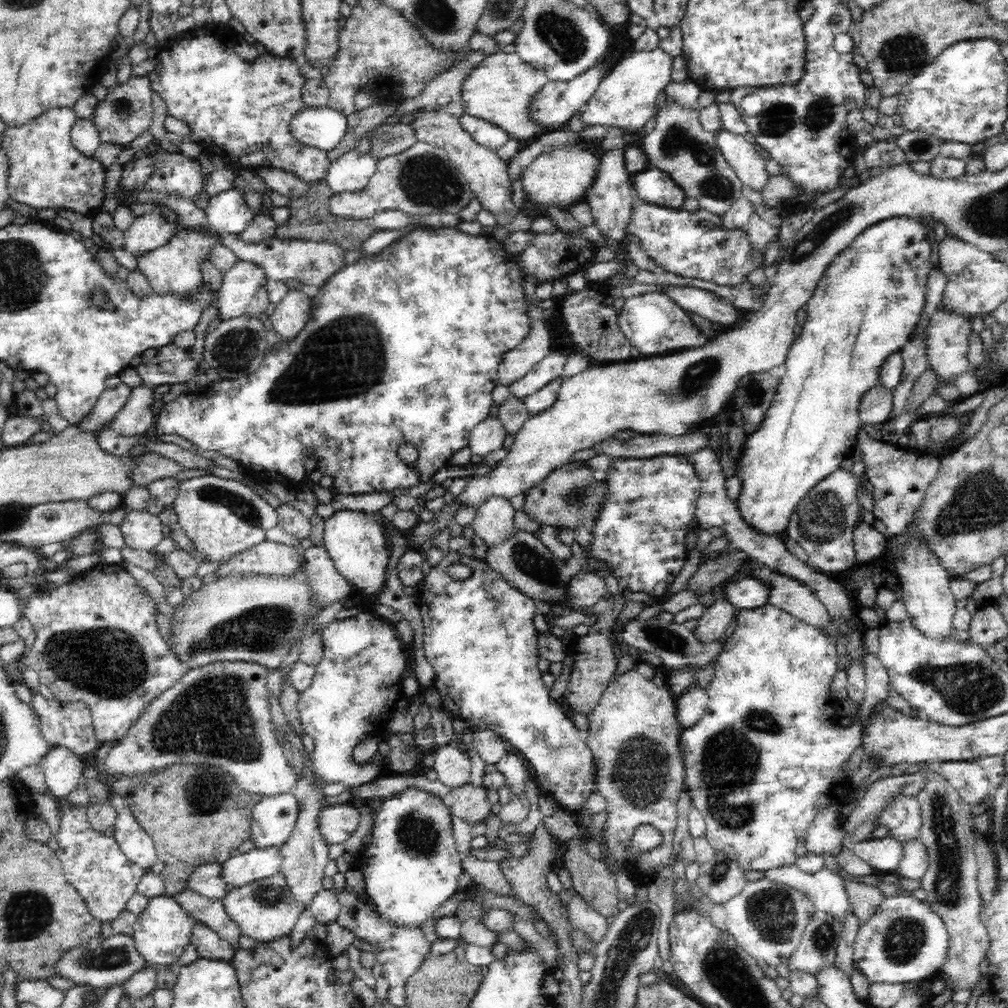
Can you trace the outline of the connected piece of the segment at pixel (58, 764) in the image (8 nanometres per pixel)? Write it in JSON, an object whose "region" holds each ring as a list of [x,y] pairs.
{"region":[[[64,746],[54,747],[43,762],[47,792],[64,801],[85,780],[82,771],[85,764],[72,750]]]}

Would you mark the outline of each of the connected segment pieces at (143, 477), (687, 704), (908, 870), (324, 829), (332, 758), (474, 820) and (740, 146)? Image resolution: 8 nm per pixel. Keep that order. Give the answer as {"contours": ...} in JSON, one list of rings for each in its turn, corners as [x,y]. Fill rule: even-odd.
{"contours":[[[[152,452],[132,459],[134,459],[134,468],[130,471],[132,471],[135,486],[147,487],[154,480],[175,478],[177,474],[186,470],[186,467],[182,467],[178,462]]],[[[694,686],[677,699],[676,715],[682,729],[692,728],[706,714],[709,704],[707,690]]],[[[915,836],[903,845],[903,856],[895,874],[908,880],[920,880],[926,874],[927,868],[925,843],[919,836]]],[[[352,803],[328,805],[318,816],[318,831],[325,843],[342,844],[357,830],[361,811]]],[[[362,609],[355,617],[344,620],[333,620],[321,632],[324,649],[322,660],[315,666],[311,686],[299,694],[298,711],[302,722],[303,734],[314,739],[312,755],[313,772],[326,782],[342,783],[347,787],[357,787],[377,778],[370,776],[348,776],[348,762],[368,736],[378,734],[388,738],[387,726],[397,711],[396,704],[403,696],[401,676],[408,666],[402,641],[397,636],[393,624],[380,618],[375,612]]],[[[468,783],[453,788],[443,798],[448,803],[452,815],[472,826],[484,821],[491,814],[487,789],[484,786]]],[[[720,130],[716,133],[716,145],[743,184],[758,192],[768,184],[766,159],[754,149],[754,143],[747,142],[743,135]]]]}

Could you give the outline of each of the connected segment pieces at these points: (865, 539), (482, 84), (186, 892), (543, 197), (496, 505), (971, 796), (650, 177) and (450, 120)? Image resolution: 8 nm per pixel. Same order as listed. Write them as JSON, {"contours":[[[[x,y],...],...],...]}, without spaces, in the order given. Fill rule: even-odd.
{"contours":[[[[862,520],[854,528],[854,544],[857,562],[868,565],[887,549],[887,538]]],[[[502,50],[495,54],[488,55],[466,74],[462,82],[462,110],[476,118],[494,123],[505,130],[512,138],[535,139],[545,131],[532,123],[530,116],[527,116],[527,107],[530,100],[542,86],[548,82],[548,77],[541,70],[534,68],[526,62],[518,62],[516,54],[506,54]],[[512,56],[512,66],[508,66],[508,60]]],[[[188,887],[174,894],[174,899],[193,919],[211,928],[222,940],[229,942],[234,950],[239,949],[241,936],[239,926],[228,916],[222,899],[200,896]]],[[[573,145],[571,147],[556,148],[538,155],[521,175],[525,201],[540,206],[558,208],[565,210],[576,203],[584,202],[586,192],[592,186],[594,177],[598,172],[598,158],[588,147]]],[[[490,496],[480,502],[473,518],[475,534],[482,539],[487,548],[500,544],[514,536],[514,513],[510,499],[503,496]]],[[[943,761],[939,764],[940,773],[946,777],[946,780],[959,792],[964,802],[970,804],[973,808],[975,805],[982,804],[986,796],[993,797],[997,788],[986,778],[984,769],[975,761]]],[[[646,168],[633,178],[636,199],[672,210],[683,208],[687,198],[682,187],[659,168]]],[[[416,109],[409,114],[407,120],[414,129],[418,141],[433,144],[445,150],[448,159],[458,167],[462,176],[469,182],[475,201],[478,201],[484,210],[496,216],[496,225],[509,229],[510,233],[530,232],[533,218],[530,218],[524,210],[516,208],[513,203],[512,183],[506,172],[508,163],[500,159],[495,150],[476,143],[474,138],[462,129],[460,119],[446,112]]]]}

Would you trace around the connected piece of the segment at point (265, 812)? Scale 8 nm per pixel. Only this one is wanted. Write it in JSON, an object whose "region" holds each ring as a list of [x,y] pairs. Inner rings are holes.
{"region":[[[292,794],[264,796],[254,805],[251,835],[256,848],[281,846],[290,838],[300,815],[298,799]]]}

